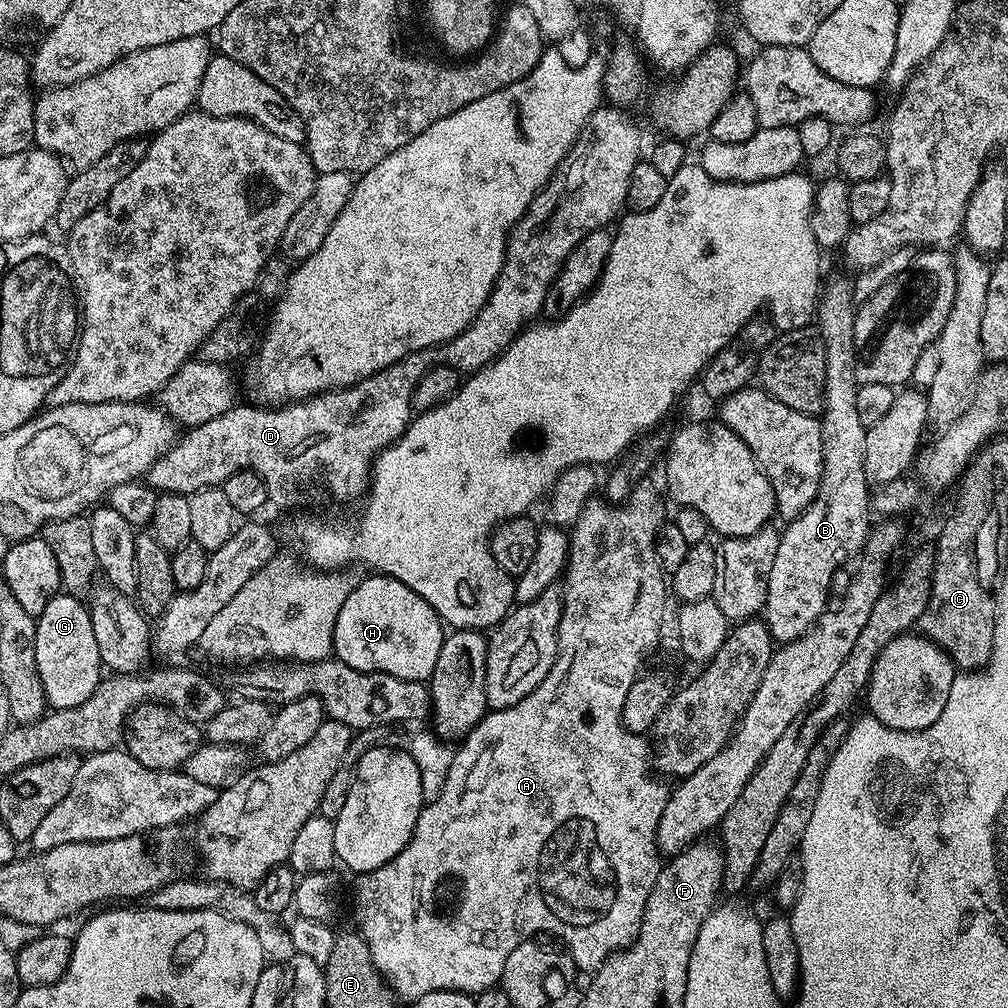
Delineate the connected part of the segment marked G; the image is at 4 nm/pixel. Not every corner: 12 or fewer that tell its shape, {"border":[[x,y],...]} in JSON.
{"border":[[58,594],[35,621],[52,710],[82,706],[102,679],[94,622]]}

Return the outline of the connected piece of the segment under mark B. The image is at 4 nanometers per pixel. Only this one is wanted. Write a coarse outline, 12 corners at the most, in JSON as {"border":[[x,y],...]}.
{"border":[[818,296],[822,482],[780,532],[762,619],[777,645],[829,607],[868,539],[856,312]]}

